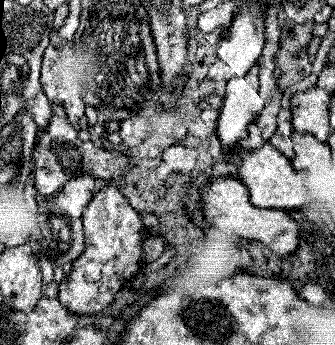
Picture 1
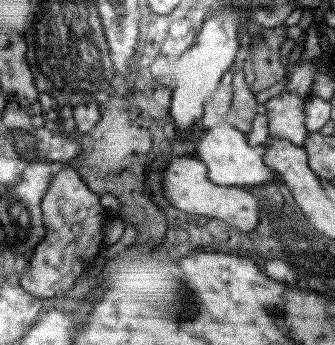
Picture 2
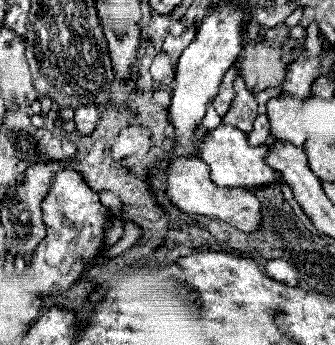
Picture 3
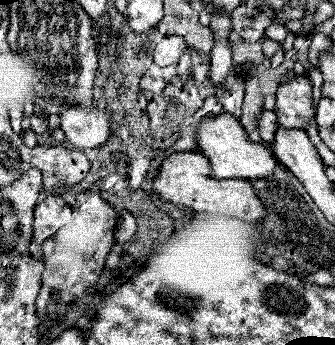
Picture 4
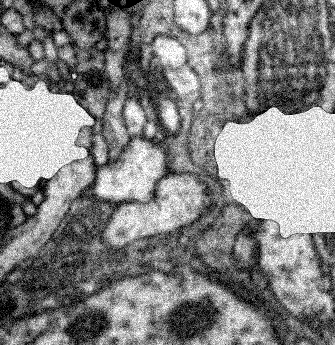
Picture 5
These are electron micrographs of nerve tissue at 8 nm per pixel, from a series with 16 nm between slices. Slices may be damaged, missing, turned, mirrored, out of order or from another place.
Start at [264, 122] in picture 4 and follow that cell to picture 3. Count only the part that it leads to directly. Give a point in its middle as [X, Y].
[260, 134]

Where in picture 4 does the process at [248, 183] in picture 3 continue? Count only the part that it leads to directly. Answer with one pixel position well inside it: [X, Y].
[221, 138]

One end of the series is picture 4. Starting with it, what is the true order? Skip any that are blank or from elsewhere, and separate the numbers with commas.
4, 5, 1, 2, 3

